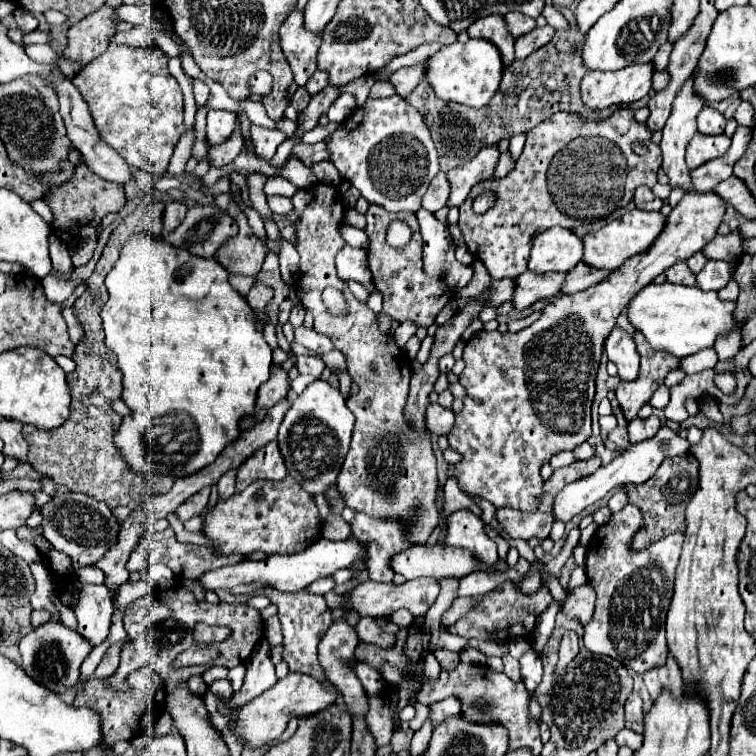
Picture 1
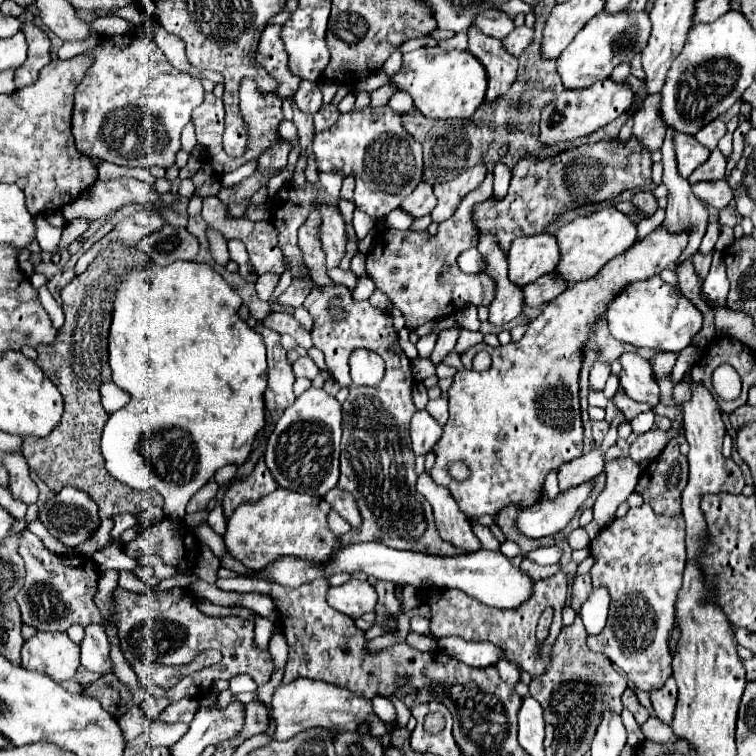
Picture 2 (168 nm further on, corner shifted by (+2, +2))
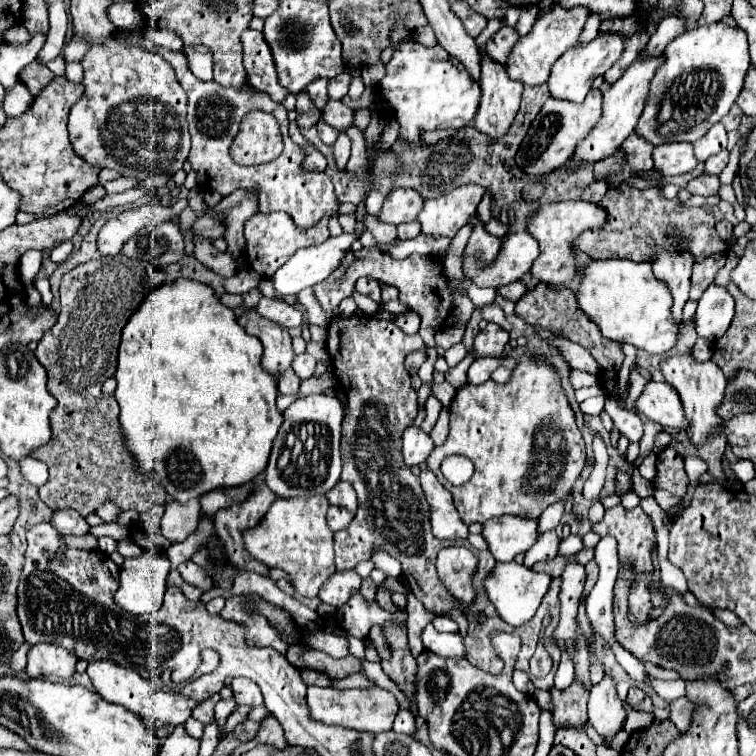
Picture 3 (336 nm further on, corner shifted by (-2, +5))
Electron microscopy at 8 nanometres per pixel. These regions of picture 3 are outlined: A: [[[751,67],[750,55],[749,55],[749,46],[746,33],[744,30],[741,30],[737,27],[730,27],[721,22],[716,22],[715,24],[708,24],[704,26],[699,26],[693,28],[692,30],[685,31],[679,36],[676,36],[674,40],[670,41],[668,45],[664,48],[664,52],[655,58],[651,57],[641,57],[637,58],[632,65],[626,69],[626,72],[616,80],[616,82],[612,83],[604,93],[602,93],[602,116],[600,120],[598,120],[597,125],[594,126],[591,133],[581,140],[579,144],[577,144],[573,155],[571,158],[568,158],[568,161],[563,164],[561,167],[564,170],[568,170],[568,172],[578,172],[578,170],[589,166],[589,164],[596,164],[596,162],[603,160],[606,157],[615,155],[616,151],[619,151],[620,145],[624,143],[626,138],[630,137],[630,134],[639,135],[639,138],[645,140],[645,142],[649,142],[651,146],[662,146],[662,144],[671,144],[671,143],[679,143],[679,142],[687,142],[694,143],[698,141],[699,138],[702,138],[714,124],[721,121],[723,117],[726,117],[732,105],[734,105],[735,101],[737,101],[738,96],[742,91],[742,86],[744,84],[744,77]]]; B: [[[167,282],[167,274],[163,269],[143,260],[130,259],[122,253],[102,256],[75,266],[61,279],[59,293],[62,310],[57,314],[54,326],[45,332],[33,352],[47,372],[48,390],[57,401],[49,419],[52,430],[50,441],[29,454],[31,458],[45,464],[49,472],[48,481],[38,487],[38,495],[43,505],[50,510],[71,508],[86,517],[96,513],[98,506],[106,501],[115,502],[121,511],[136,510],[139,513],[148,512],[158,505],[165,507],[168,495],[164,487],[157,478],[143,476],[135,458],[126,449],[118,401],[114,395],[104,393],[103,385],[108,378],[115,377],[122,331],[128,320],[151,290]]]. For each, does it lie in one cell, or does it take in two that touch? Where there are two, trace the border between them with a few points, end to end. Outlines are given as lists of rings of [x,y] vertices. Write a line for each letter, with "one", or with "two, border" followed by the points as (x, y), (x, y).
A: two, border (661, 55), (664, 60), (649, 80), (643, 108), (633, 132)
B: one

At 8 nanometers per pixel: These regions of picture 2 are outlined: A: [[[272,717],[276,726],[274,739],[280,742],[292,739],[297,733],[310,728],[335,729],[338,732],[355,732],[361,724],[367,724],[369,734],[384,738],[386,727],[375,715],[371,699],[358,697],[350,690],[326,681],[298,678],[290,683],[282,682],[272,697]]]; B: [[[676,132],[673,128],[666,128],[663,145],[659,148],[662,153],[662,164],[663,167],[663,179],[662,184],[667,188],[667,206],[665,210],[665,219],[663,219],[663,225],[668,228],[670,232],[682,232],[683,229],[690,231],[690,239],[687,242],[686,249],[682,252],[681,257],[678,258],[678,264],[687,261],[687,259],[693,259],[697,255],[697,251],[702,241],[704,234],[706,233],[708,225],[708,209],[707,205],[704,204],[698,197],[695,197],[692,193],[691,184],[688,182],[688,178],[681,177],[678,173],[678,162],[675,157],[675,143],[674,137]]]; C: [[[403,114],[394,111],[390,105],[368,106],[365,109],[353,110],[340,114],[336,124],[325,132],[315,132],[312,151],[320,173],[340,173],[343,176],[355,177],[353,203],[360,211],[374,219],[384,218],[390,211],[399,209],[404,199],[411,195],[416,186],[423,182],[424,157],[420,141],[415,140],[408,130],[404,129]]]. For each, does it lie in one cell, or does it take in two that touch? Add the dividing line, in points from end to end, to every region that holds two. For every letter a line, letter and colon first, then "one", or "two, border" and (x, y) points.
A: one
B: one
C: one

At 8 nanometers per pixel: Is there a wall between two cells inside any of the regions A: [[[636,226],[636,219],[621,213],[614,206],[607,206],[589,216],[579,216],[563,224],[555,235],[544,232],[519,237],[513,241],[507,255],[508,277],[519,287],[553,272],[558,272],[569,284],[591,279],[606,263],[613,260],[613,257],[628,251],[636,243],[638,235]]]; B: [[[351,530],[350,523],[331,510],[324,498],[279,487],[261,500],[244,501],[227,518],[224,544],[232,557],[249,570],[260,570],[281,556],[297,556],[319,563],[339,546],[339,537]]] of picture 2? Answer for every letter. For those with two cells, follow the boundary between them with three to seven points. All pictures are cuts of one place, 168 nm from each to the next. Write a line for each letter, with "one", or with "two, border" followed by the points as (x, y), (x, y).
A: two, border (555, 235), (558, 243), (558, 261), (554, 269), (555, 271)
B: two, border (330, 509), (326, 520), (329, 529), (338, 538)

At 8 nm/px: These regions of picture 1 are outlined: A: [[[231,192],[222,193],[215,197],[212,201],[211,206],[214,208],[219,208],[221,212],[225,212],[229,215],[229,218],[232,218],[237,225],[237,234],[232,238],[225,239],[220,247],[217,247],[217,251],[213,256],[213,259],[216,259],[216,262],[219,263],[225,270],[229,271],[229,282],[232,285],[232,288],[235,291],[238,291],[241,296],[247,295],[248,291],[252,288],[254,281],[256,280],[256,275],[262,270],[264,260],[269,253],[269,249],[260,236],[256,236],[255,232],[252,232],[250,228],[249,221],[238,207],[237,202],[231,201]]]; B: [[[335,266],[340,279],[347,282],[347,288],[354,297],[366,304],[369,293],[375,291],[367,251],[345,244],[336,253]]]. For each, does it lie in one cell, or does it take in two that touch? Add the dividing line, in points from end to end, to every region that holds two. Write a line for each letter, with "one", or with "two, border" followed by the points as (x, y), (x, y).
A: two, border (229, 273), (250, 274), (255, 277)
B: two, border (346, 281), (348, 279), (357, 280), (369, 292)

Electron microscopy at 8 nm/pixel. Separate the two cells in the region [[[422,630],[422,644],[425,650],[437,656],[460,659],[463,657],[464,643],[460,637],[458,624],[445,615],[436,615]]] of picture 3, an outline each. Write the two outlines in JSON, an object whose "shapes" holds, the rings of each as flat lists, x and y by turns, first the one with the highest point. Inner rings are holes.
{"shapes":[[[436,615,431,623,433,624,434,629,438,632,453,635,459,633,458,624,456,624,452,618,449,618,449,616]],[[428,623,422,630,422,644,425,650,434,652,437,656,460,659,463,657,464,643,459,634,441,633]]]}

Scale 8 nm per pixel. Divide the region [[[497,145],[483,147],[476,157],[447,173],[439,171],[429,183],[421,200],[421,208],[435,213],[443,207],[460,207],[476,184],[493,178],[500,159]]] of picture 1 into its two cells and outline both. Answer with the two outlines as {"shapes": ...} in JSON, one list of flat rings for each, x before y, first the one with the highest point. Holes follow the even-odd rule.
{"shapes":[[[497,145,483,147,476,157,467,160,455,169,445,173,449,182,449,196,446,207,460,207,476,184,493,178,494,168,500,159]],[[439,171,429,183,428,190,421,200,421,208,430,213,435,213,445,207,449,196,449,182,445,173]]]}

